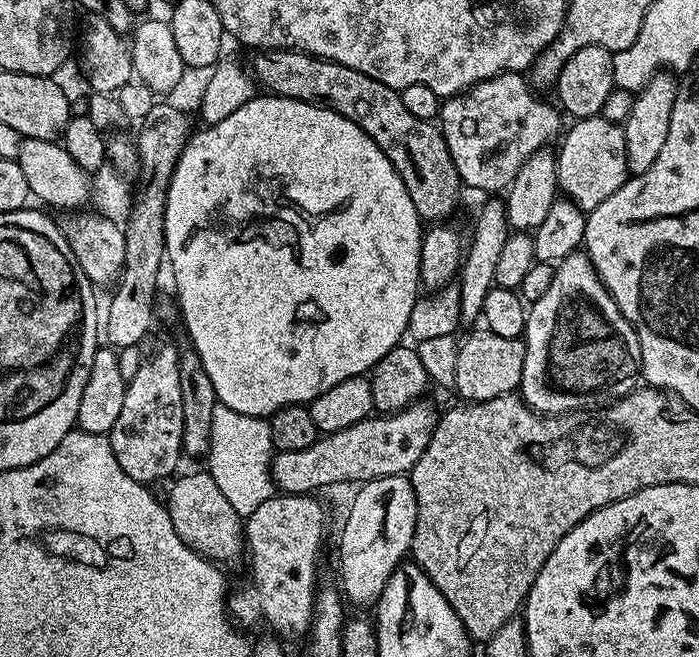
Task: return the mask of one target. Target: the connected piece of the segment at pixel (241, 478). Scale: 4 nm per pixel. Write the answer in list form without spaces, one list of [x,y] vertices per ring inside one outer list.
[[[217,403],[210,423],[209,450],[206,455],[206,471],[214,478],[218,490],[226,497],[226,502],[234,506],[236,513],[246,518],[262,502],[274,495],[272,483],[272,425],[267,419],[250,414],[238,414],[225,404]]]

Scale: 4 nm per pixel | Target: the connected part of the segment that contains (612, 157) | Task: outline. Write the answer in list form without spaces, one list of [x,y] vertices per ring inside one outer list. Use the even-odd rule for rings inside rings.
[[[602,114],[576,120],[573,125],[569,132],[567,129],[563,133],[559,141],[561,144],[556,152],[556,182],[559,191],[587,214],[606,202],[606,198],[610,198],[614,190],[622,188],[630,179],[626,134],[621,125],[610,122]]]

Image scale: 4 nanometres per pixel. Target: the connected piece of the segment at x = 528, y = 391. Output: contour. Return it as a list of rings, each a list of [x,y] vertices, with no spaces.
[[[580,250],[574,251],[555,265],[555,270],[554,282],[550,282],[546,294],[531,301],[526,312],[522,337],[526,346],[526,362],[522,366],[522,382],[518,389],[524,403],[533,412],[546,416],[562,416],[609,405],[637,387],[638,380],[632,375],[635,372],[637,375],[642,368],[638,334],[614,302],[607,286],[600,281],[600,275],[588,255]]]

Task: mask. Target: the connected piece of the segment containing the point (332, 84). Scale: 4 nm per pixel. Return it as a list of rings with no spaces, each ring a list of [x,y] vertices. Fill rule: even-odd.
[[[269,48],[255,53],[250,63],[250,71],[258,81],[261,89],[267,90],[273,96],[285,96],[295,100],[319,102],[336,112],[342,113],[350,122],[354,122],[365,134],[375,142],[390,158],[394,170],[398,170],[398,178],[406,182],[406,190],[410,194],[410,202],[414,202],[414,210],[418,210],[421,221],[440,222],[444,216],[460,200],[462,185],[460,175],[450,158],[450,150],[444,141],[444,135],[431,120],[414,118],[406,106],[402,106],[402,98],[397,89],[386,86],[358,70],[350,70],[350,66],[342,66],[333,60],[323,60],[320,56],[311,56],[309,52],[298,52],[286,48]]]

